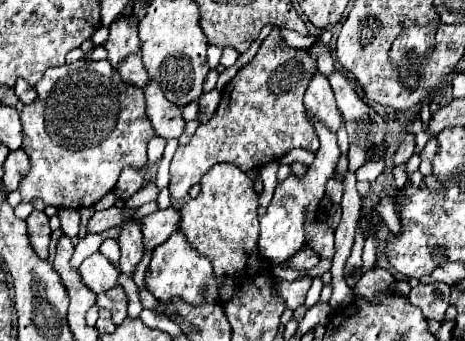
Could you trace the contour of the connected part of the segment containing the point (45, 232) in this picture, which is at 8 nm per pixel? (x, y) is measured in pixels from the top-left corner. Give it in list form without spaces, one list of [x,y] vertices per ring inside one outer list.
[[[33,211],[27,219],[29,239],[33,249],[41,259],[49,257],[49,241],[51,241],[51,229],[49,229],[49,217],[43,211]]]

